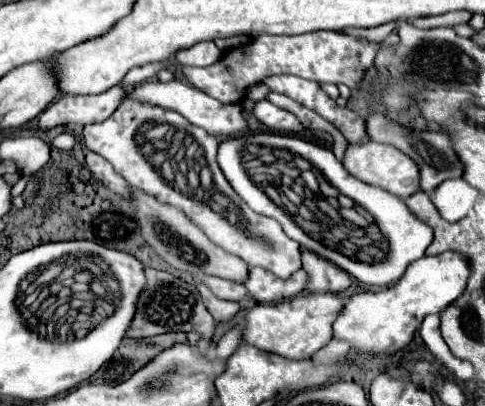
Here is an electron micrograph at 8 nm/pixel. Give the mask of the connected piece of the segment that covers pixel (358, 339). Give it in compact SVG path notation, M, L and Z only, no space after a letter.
M445 251L433 257L413 261L405 275L389 289L379 293L357 293L347 299L341 315L335 321L335 337L351 343L355 351L387 355L405 347L421 321L431 313L441 313L447 305L459 299L469 277L469 263L463 253Z

